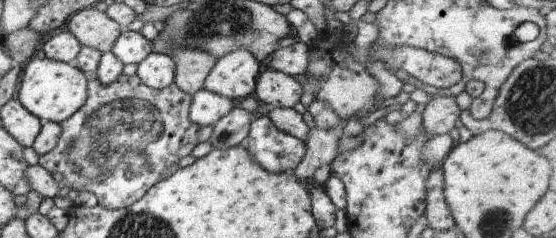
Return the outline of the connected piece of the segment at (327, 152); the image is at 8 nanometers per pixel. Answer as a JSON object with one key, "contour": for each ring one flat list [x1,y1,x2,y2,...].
{"contour":[[341,119,340,125,334,129,310,129,306,137,306,153,300,165,292,172,298,181,313,182,314,172,324,165,331,166,336,159,339,140,344,137,343,128,350,119]]}

